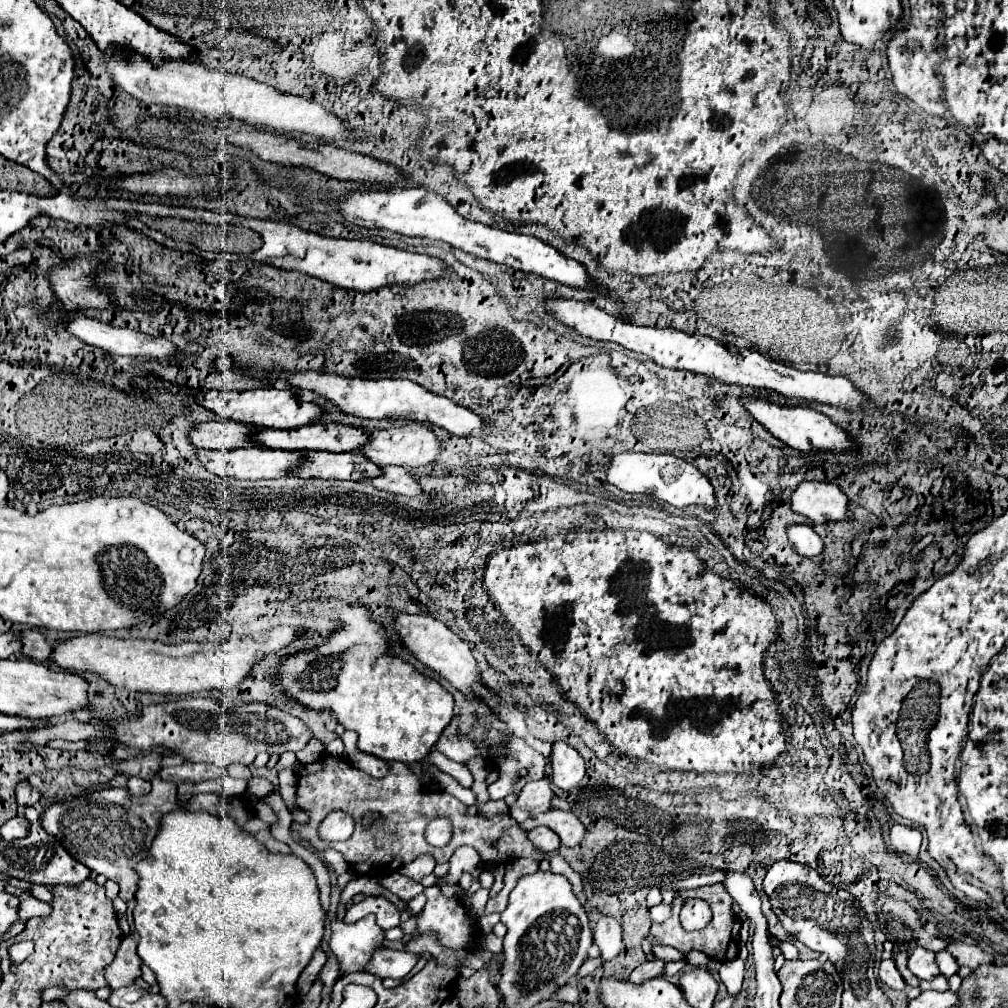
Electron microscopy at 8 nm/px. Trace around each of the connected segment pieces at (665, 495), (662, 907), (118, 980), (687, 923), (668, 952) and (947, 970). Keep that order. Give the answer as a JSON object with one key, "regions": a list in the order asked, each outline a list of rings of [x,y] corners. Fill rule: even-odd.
{"regions":[[[[618,453],[610,459],[606,479],[610,485],[618,487],[624,493],[650,493],[656,499],[668,501],[674,507],[688,507],[688,505],[702,505],[714,507],[714,487],[712,483],[690,463],[678,459],[674,455],[648,455],[648,453]]],[[[660,903],[658,907],[652,907],[652,909],[650,909],[650,917],[652,917],[652,921],[656,921],[656,923],[666,921],[670,915],[672,915],[672,907],[666,905],[666,903]]],[[[126,935],[118,947],[114,961],[106,967],[104,977],[112,989],[132,985],[140,977],[140,957],[136,953],[136,935]]],[[[690,899],[690,901],[686,901],[686,905],[682,907],[682,913],[680,913],[680,921],[682,921],[682,927],[686,931],[704,929],[711,919],[712,911],[708,907],[708,903],[702,901],[702,899]]],[[[648,935],[648,939],[650,939],[650,943],[652,943],[652,953],[654,953],[654,957],[658,957],[658,959],[666,959],[666,961],[678,961],[678,959],[684,957],[684,955],[682,955],[680,951],[676,951],[674,947],[658,943],[652,935]]],[[[948,951],[936,953],[936,961],[938,961],[940,973],[942,973],[944,977],[952,977],[954,973],[958,973],[958,963],[956,963],[956,959],[954,959]]]]}

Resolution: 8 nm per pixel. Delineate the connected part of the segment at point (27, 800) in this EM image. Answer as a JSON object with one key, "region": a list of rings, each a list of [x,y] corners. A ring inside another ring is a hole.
{"region":[[[22,781],[16,787],[16,797],[20,805],[34,805],[40,801],[40,791],[36,791],[28,781]]]}

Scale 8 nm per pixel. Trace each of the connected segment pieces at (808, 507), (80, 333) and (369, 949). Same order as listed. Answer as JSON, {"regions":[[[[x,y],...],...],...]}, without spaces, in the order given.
{"regions":[[[[802,481],[790,495],[794,513],[802,513],[812,523],[842,521],[848,513],[848,499],[834,483]]],[[[76,317],[68,321],[66,331],[84,343],[100,347],[114,355],[166,359],[172,353],[176,353],[176,347],[164,337],[150,337],[142,331],[114,327],[92,317]]],[[[368,915],[352,925],[332,919],[332,937],[330,937],[330,949],[340,959],[340,971],[342,975],[360,971],[370,955],[382,947],[384,931],[376,925],[374,915]]]]}

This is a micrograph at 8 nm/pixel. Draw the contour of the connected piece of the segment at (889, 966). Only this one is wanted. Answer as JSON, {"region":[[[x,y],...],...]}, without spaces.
{"region":[[[886,959],[886,961],[880,963],[878,975],[880,975],[882,983],[886,983],[890,989],[904,989],[906,987],[906,983],[904,983],[902,975],[898,973],[898,969],[896,969],[896,965],[894,965],[892,959]]]}

